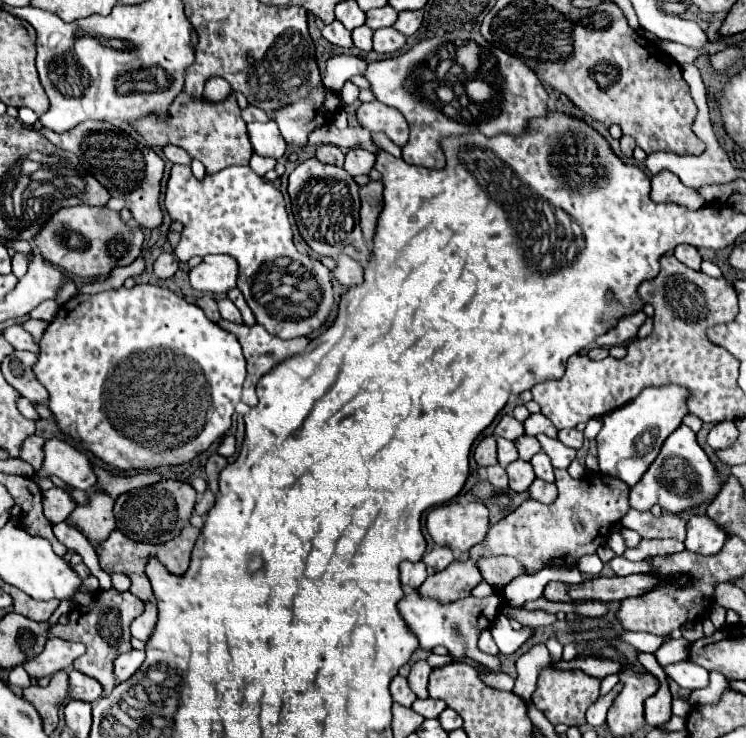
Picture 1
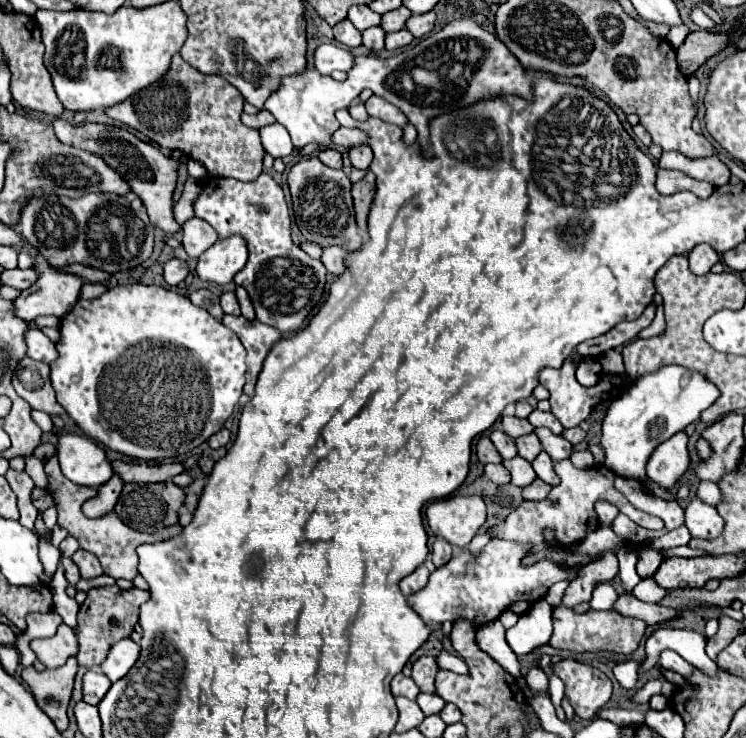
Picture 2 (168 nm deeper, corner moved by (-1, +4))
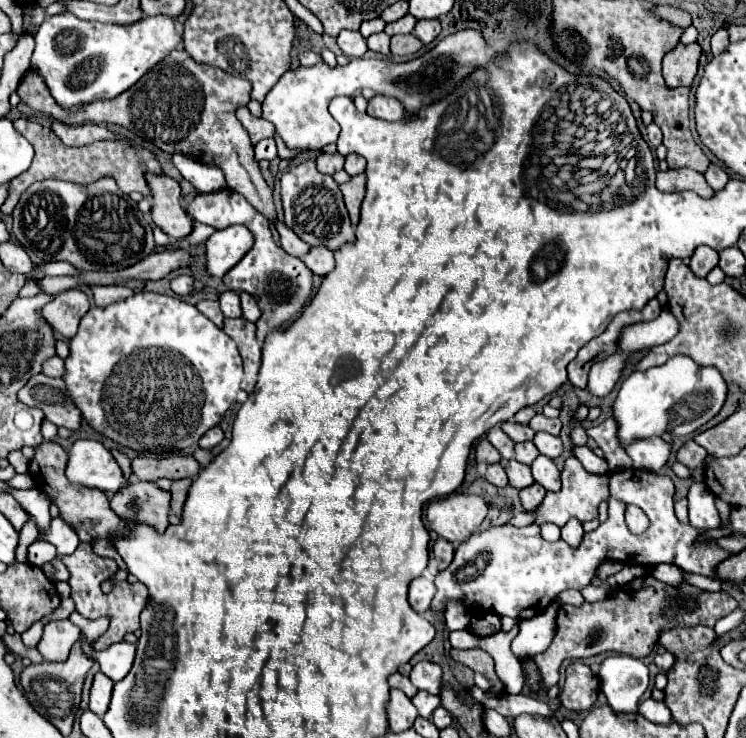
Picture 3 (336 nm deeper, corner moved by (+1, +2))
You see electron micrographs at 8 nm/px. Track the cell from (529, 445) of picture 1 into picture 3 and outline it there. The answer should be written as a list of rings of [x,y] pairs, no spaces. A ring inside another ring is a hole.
[[[532,441],[528,443],[516,443],[516,461],[524,463],[524,465],[532,465],[532,461],[538,457],[538,449]]]

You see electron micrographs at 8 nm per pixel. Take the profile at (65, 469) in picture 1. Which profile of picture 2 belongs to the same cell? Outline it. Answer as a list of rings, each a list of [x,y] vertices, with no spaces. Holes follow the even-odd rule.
[[[62,435],[58,443],[58,459],[62,473],[76,485],[86,485],[86,487],[100,487],[112,477],[112,465],[106,459],[104,447],[100,447],[96,441],[92,441],[86,435]]]

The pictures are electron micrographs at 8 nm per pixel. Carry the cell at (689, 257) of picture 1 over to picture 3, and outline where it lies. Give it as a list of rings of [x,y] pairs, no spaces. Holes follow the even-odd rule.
[[[700,245],[690,257],[690,269],[698,277],[706,277],[716,265],[718,265],[718,253],[706,245]]]

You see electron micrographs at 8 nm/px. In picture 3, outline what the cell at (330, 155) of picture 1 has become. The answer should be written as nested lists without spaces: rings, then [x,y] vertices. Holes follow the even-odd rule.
[[[320,153],[320,155],[316,157],[316,165],[318,165],[318,171],[320,171],[320,173],[334,175],[336,171],[342,169],[344,157],[338,155],[338,153],[334,153],[334,155],[330,155],[330,153]]]

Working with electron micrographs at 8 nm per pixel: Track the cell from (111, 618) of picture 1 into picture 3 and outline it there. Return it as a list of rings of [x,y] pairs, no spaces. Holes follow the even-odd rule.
[[[80,543],[78,549],[72,555],[62,557],[62,561],[66,563],[66,567],[70,571],[70,581],[68,581],[70,587],[72,587],[70,597],[76,603],[76,611],[80,615],[84,615],[86,619],[98,619],[98,617],[104,617],[104,615],[112,617],[110,629],[92,643],[92,647],[96,651],[102,651],[102,649],[110,647],[112,643],[122,641],[124,635],[134,633],[140,627],[140,613],[142,613],[142,609],[144,609],[146,601],[148,601],[148,589],[142,583],[132,583],[130,585],[128,581],[118,581],[110,593],[102,593],[102,589],[100,589],[100,583],[104,579],[112,577],[116,573],[116,569],[118,569],[114,559],[96,555],[90,543]]]

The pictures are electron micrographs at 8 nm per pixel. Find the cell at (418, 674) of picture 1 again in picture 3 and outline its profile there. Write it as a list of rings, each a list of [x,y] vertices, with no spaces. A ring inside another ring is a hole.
[[[420,661],[414,665],[410,673],[410,681],[414,683],[416,689],[438,695],[442,683],[442,667],[432,661]]]

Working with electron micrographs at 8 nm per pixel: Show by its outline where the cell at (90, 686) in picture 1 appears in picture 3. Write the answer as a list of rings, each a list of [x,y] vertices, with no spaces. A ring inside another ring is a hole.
[[[102,673],[94,675],[92,681],[92,689],[90,689],[90,711],[96,715],[104,715],[110,703],[110,693],[112,693],[112,685],[114,681],[108,679]]]

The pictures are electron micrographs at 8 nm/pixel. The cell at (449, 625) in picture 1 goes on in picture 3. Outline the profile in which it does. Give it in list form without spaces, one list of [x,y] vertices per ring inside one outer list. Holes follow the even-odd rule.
[[[620,469],[610,475],[610,513],[604,523],[592,533],[584,533],[584,539],[578,549],[570,549],[562,539],[556,543],[548,543],[540,537],[540,527],[538,525],[528,525],[528,527],[512,527],[512,525],[500,525],[500,527],[490,527],[486,531],[470,535],[468,541],[464,541],[454,555],[454,561],[450,563],[448,569],[440,571],[434,579],[436,583],[436,595],[432,599],[430,611],[432,613],[442,613],[446,609],[446,603],[456,599],[462,601],[468,609],[480,609],[480,611],[494,611],[498,615],[508,615],[514,619],[528,619],[536,615],[536,611],[544,611],[548,603],[552,603],[562,591],[566,589],[584,589],[590,585],[598,565],[606,559],[630,563],[632,557],[636,555],[636,563],[642,567],[648,565],[658,565],[658,563],[674,563],[680,569],[688,573],[698,573],[706,577],[714,577],[714,569],[724,557],[728,557],[726,551],[718,549],[714,541],[704,541],[700,545],[694,545],[696,537],[700,531],[696,531],[690,525],[680,525],[676,515],[674,515],[674,483],[668,477],[662,477],[658,473],[650,471],[636,471],[636,469]],[[628,503],[638,505],[648,517],[650,517],[650,527],[642,535],[630,533],[626,521],[624,521],[624,509]]]

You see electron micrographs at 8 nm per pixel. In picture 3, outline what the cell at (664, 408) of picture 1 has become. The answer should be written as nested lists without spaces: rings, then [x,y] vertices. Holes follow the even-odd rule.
[[[684,355],[668,359],[664,365],[646,371],[634,371],[620,387],[612,405],[612,417],[618,423],[618,443],[626,449],[632,441],[670,435],[688,435],[710,421],[724,405],[726,387],[720,371],[700,367]]]

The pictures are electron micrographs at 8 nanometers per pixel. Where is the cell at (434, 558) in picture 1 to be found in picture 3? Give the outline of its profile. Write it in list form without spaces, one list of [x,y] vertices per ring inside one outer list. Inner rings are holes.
[[[436,539],[436,543],[432,545],[432,551],[434,551],[434,557],[438,559],[438,567],[440,569],[446,569],[450,563],[452,563],[452,557],[454,557],[454,545],[448,543],[446,539]]]

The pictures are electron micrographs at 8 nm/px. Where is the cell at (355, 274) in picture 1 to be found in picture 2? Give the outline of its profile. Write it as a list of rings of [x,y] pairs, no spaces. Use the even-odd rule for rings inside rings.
[[[324,247],[320,261],[328,269],[328,273],[338,277],[344,271],[344,257],[346,257],[346,251],[342,247]]]

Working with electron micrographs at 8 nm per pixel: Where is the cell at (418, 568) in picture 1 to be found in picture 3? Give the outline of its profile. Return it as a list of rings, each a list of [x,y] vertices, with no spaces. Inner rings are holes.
[[[416,577],[412,583],[410,583],[410,591],[408,591],[408,603],[414,611],[428,611],[430,607],[430,601],[436,593],[436,587],[430,579],[426,577]]]

